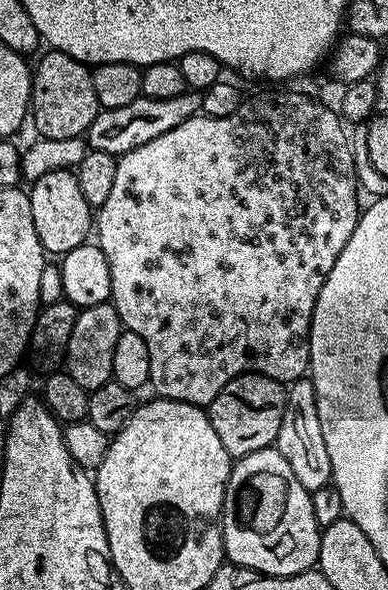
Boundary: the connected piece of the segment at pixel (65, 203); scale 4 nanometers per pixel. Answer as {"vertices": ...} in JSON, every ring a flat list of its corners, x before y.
{"vertices":[[74,170,45,173,45,177,30,184,29,194,33,209,33,225,48,256,62,257,77,249,77,245,88,242,90,235,87,234,90,231,92,234,93,231,93,209,89,201,85,201,81,185,77,185]]}

